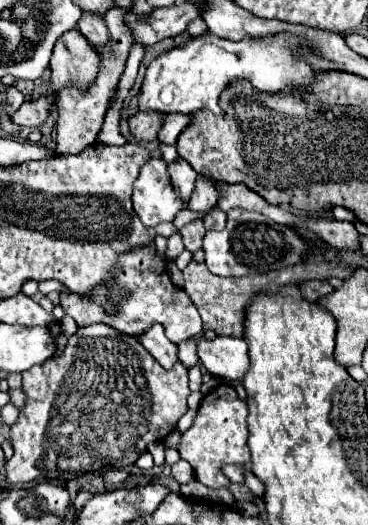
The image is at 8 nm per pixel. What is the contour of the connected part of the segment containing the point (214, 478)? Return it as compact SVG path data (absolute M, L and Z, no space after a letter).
M218 385L210 393L204 395L198 415L194 419L194 425L182 435L182 441L178 445L180 457L188 461L194 469L194 475L200 483L206 487L228 487L230 481L220 473L220 467L224 463L244 465L250 461L250 449L248 449L248 407L246 403L236 395L232 385Z

